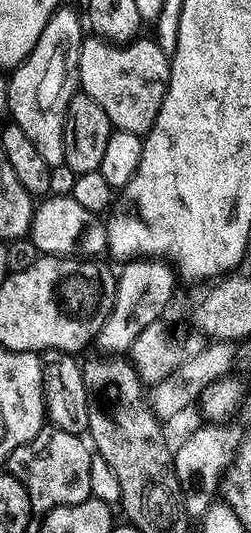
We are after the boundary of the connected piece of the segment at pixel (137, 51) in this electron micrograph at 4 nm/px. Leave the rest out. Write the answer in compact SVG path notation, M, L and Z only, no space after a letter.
M89 36L79 52L79 86L91 96L103 112L107 112L110 127L146 135L155 124L159 108L169 87L170 55L157 42L146 36L128 44L110 44L104 38Z

